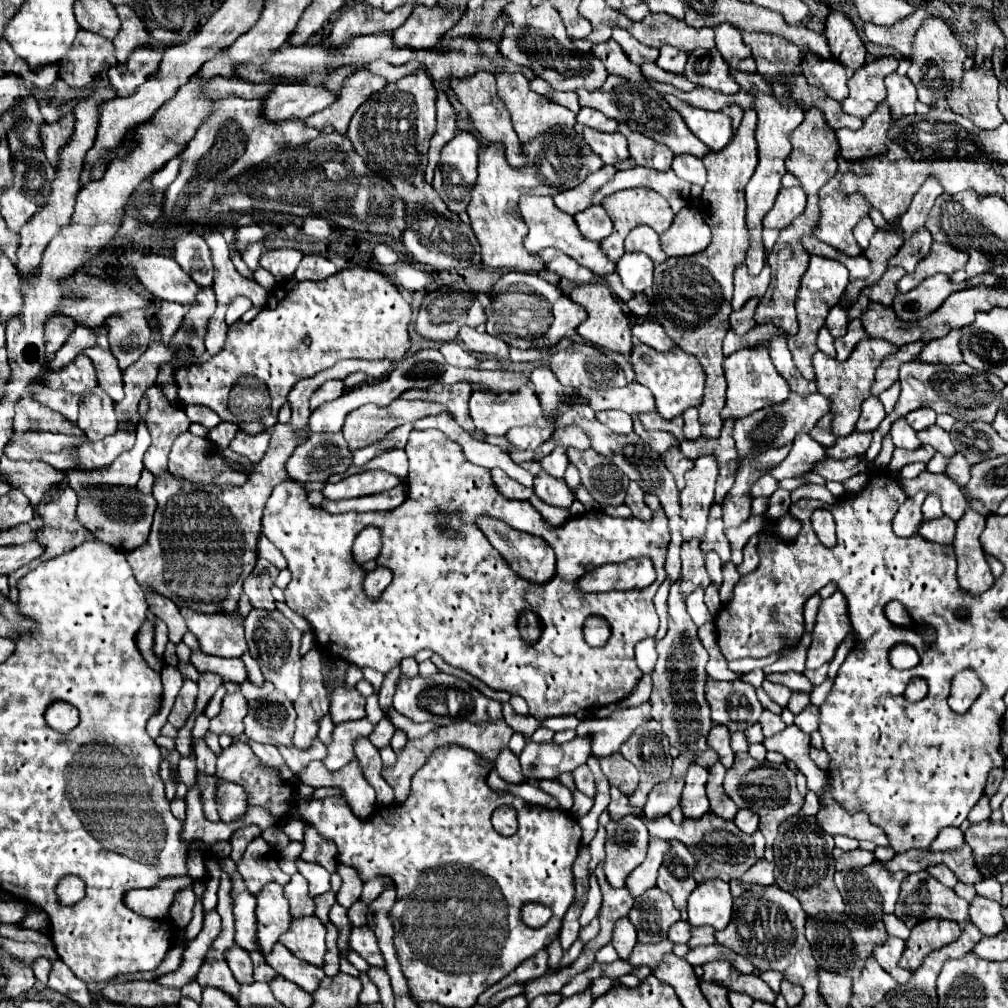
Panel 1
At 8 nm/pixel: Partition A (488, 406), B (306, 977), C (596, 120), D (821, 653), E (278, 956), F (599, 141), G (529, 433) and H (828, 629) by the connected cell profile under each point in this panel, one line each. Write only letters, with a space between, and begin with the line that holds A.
A
B E
C
D H
F
G

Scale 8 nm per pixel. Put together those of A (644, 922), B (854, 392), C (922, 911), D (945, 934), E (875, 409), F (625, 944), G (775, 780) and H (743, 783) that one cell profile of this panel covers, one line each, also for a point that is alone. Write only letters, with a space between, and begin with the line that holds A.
A
B
C
D
E
F
G H

